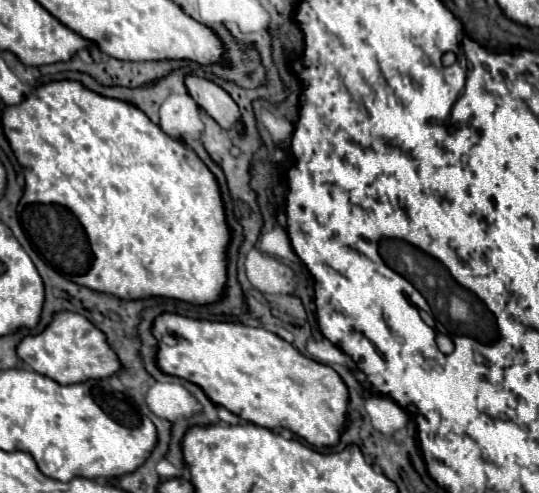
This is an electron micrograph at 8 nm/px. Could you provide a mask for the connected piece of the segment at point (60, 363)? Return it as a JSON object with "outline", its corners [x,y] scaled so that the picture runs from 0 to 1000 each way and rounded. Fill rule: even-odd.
{"outline":[[[134,631],[100,635],[93,659],[78,675],[48,680],[33,696],[30,716],[37,732],[45,732],[67,757],[78,757],[115,781],[152,777],[163,769],[197,769],[223,748],[223,732],[200,704],[193,675],[178,667],[156,639]]]}

